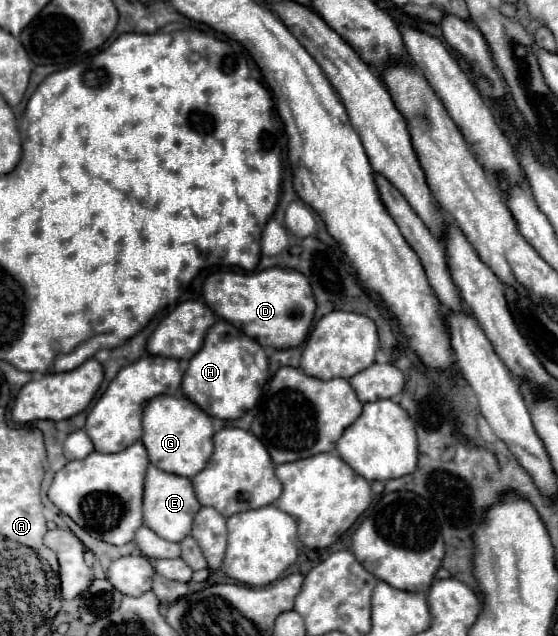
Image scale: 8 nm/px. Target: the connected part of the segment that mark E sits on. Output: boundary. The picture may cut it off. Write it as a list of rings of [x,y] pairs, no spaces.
[[[149,466],[145,474],[145,496],[143,496],[143,522],[169,542],[181,542],[193,524],[193,516],[199,512],[201,504],[195,498],[195,490],[189,478],[167,474],[155,466]]]

